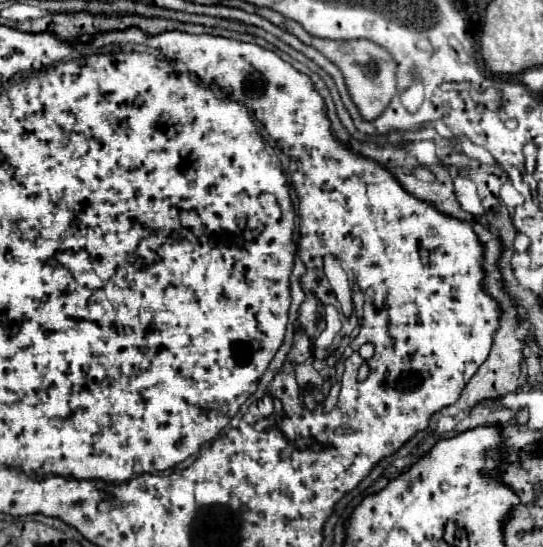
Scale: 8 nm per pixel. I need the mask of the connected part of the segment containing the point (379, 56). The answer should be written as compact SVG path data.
M290 26L290 32L294 32L304 44L310 44L310 46L318 48L330 62L334 62L342 70L348 92L350 92L350 98L358 106L362 118L374 120L386 110L392 96L396 94L396 64L394 64L392 54L386 48L382 48L382 46L370 42L370 40L324 40L324 38L314 38L304 30L292 30L292 26Z

